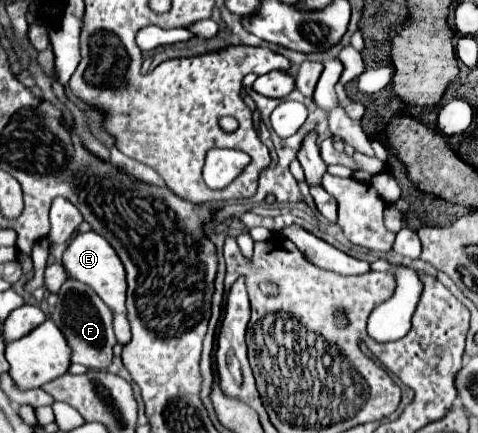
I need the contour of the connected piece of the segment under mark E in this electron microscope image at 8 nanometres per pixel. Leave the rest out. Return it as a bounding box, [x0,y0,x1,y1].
[62,231,130,345]

